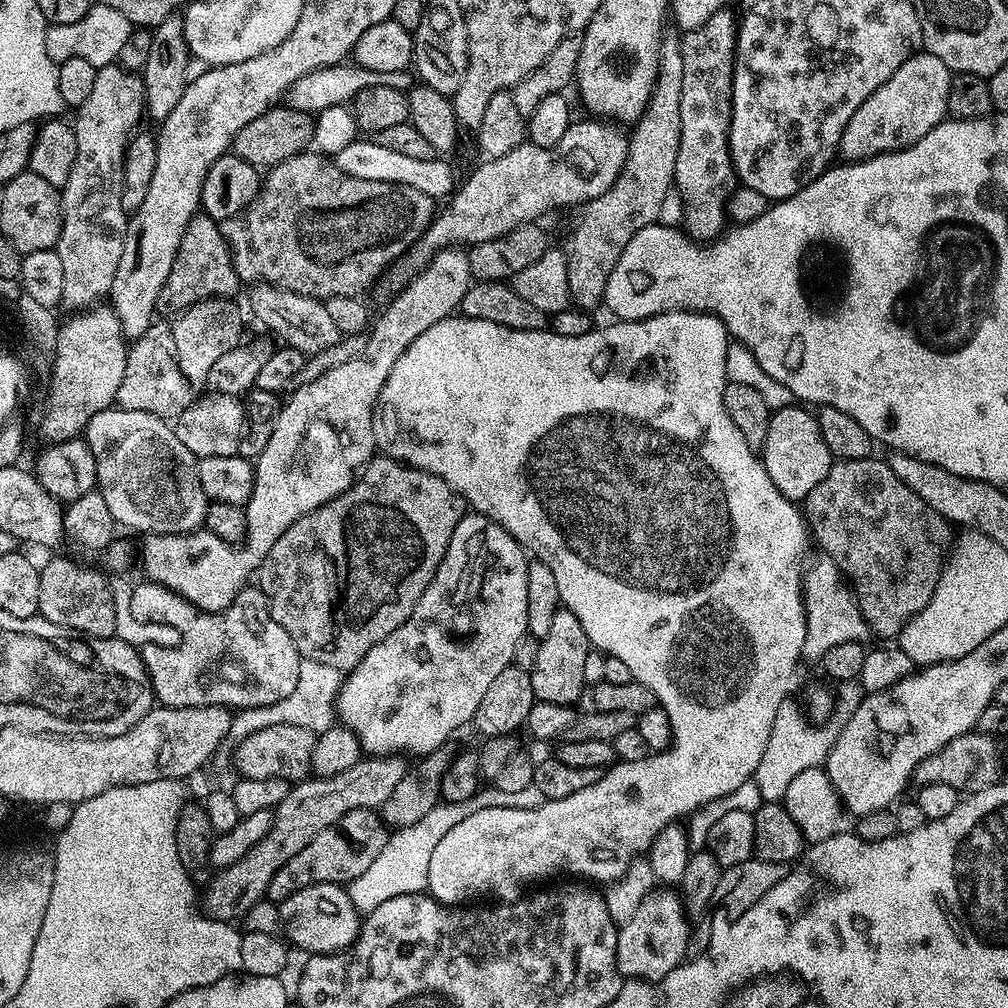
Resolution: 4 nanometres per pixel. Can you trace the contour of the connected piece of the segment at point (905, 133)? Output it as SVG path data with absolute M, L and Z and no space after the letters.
M917 52L854 112L840 139L839 153L850 162L906 148L943 123L948 114L952 73L940 58Z

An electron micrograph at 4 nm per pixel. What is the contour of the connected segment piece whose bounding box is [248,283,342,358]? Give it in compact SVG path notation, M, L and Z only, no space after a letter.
M257 283L248 292L248 304L252 312L273 332L281 336L283 343L289 348L304 353L305 357L312 358L319 352L335 346L342 340L338 326L334 326L334 318L326 311L323 302L313 296L303 296L300 292L287 292L284 288L277 288L271 284Z

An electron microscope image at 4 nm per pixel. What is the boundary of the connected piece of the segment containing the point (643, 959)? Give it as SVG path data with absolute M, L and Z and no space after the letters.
M660 886L642 898L642 906L634 913L630 922L619 925L616 934L616 968L620 971L621 977L629 980L647 980L655 982L666 978L666 974L674 971L678 965L685 963L688 956L688 938L690 935L689 917L684 911L681 893L668 886Z

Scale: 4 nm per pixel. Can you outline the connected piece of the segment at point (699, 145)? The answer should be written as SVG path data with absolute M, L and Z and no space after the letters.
M728 10L713 14L706 23L683 33L682 46L682 130L678 142L678 158L674 188L684 204L682 228L697 242L711 242L725 231L726 205L734 184L732 159L728 153L728 127L732 117L732 63L736 60L738 20Z

